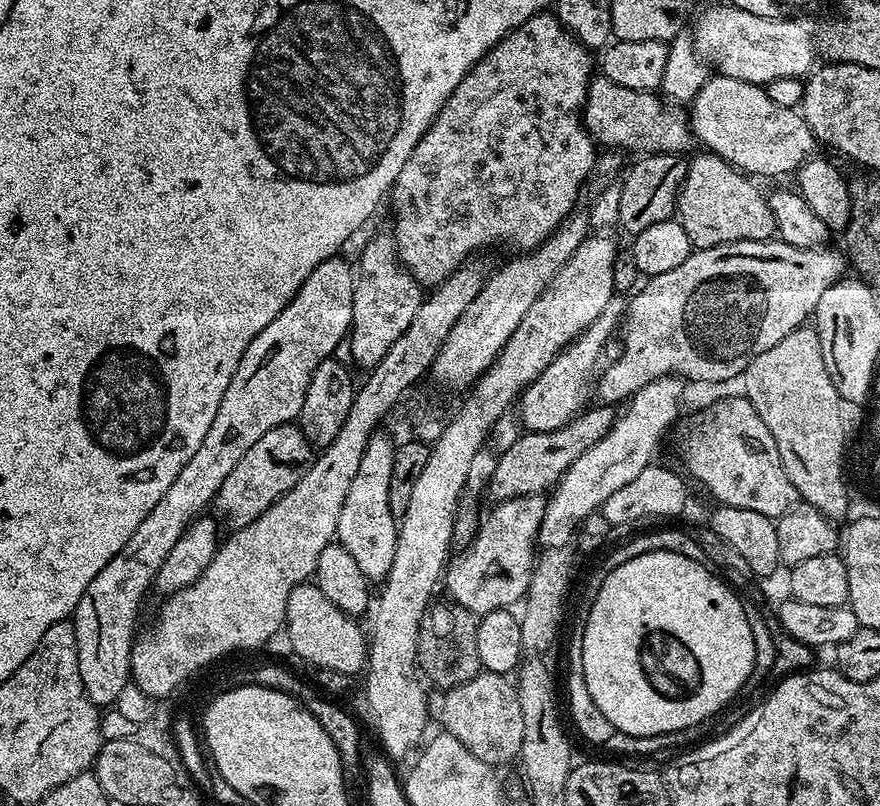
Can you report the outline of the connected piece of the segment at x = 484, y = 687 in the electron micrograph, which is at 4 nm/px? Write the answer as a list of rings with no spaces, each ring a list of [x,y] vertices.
[[[484,670],[472,680],[447,689],[430,704],[431,719],[437,720],[447,735],[458,738],[479,760],[493,766],[506,763],[508,756],[517,755],[524,747],[522,708],[517,689],[508,685],[508,679],[507,675]]]

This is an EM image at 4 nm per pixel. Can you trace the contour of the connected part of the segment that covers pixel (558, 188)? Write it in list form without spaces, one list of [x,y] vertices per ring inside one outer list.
[[[551,11],[539,12],[530,17],[522,26],[518,26],[513,32],[508,32],[479,60],[473,68],[454,86],[454,90],[446,102],[440,108],[438,115],[433,118],[432,124],[424,131],[418,146],[410,154],[406,166],[398,174],[398,178],[392,183],[390,200],[392,196],[392,232],[391,239],[396,245],[397,257],[408,269],[411,276],[415,276],[421,282],[427,282],[435,286],[441,284],[453,270],[461,267],[479,248],[488,248],[491,244],[500,244],[503,240],[520,240],[524,246],[543,244],[557,228],[565,223],[564,220],[572,212],[572,203],[584,184],[591,168],[598,164],[598,145],[587,131],[579,123],[572,121],[572,111],[579,109],[586,99],[586,89],[590,83],[590,77],[594,72],[594,56],[589,49],[582,44],[577,44],[572,33],[561,24],[560,19]]]

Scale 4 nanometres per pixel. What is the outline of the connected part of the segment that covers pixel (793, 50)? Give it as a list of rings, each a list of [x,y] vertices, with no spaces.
[[[731,6],[706,9],[692,28],[690,43],[692,51],[705,65],[716,67],[719,75],[761,86],[782,78],[807,77],[818,60],[813,29],[808,29],[802,21],[754,18],[754,14]]]

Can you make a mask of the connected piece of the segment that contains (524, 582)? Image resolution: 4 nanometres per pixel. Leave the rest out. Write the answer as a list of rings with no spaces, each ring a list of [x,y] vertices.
[[[540,494],[519,496],[499,501],[495,507],[488,521],[485,524],[483,521],[479,527],[470,548],[472,553],[461,564],[452,562],[446,568],[446,584],[448,580],[448,592],[453,602],[461,604],[465,613],[477,617],[496,612],[499,608],[511,609],[515,600],[520,602],[527,597],[546,500]]]

